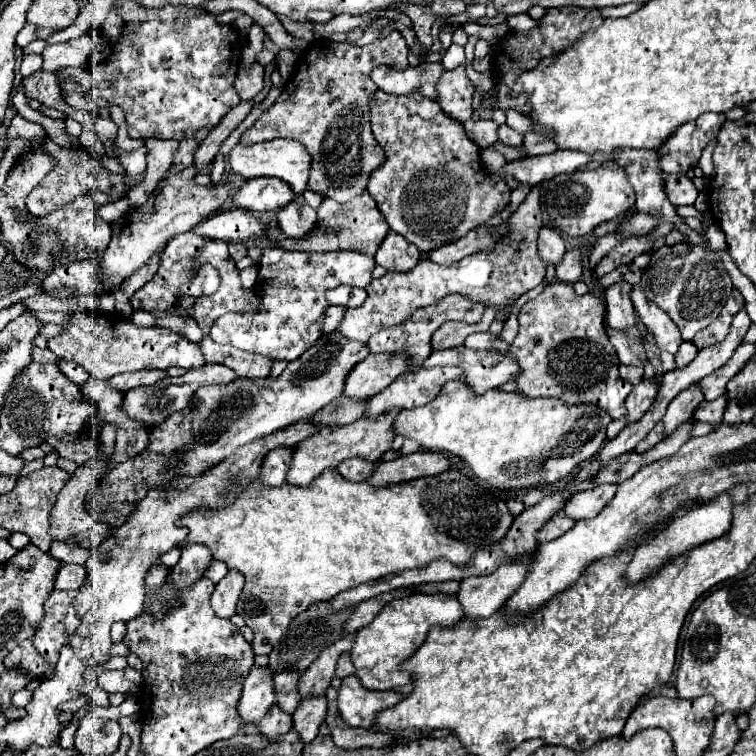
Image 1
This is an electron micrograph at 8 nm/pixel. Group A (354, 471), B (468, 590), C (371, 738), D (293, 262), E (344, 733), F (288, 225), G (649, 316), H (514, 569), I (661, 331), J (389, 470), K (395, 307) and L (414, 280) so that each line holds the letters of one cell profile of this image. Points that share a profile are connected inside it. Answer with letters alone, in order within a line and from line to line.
A
B H
C E
D
F
G I
J
K L

